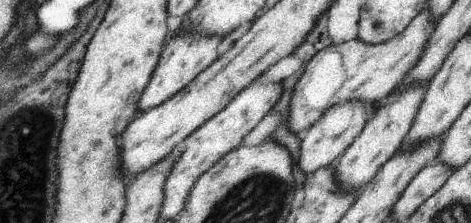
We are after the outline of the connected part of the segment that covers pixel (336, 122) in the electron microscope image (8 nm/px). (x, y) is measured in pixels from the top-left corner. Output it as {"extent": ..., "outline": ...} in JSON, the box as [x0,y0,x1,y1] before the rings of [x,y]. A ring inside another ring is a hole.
{"extent":[297,101,371,176],"outline":[[[345,101],[345,103],[339,103],[328,109],[311,129],[302,134],[301,143],[299,143],[301,145],[299,159],[297,159],[301,171],[309,176],[311,173],[315,173],[319,167],[330,167],[334,164],[355,141],[355,138],[361,135],[361,131],[371,115],[371,107],[367,103],[359,103],[359,101]]]}

